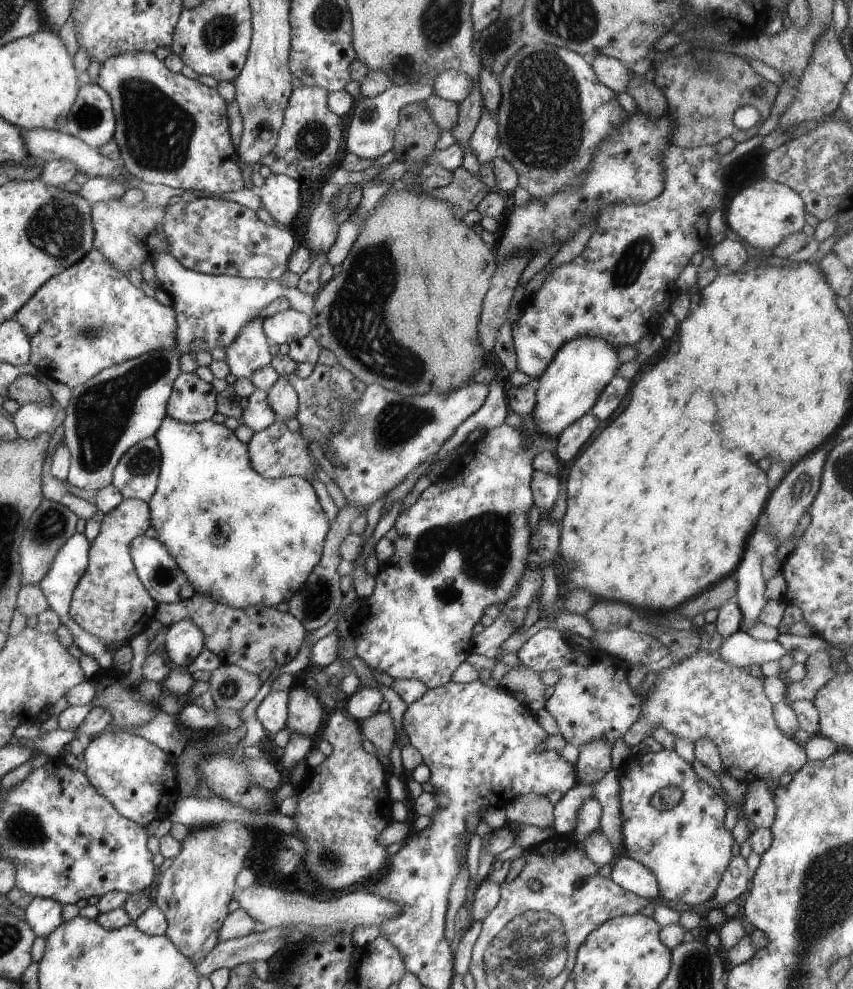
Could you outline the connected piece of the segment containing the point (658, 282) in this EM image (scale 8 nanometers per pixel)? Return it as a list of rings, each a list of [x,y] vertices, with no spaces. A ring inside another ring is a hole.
[[[668,145],[660,158],[664,171],[661,194],[639,205],[615,201],[598,212],[593,233],[579,256],[571,262],[555,266],[546,275],[540,289],[526,301],[521,316],[512,322],[517,371],[533,381],[539,379],[556,351],[573,338],[597,338],[617,351],[655,333],[659,316],[668,312],[671,300],[678,292],[674,285],[677,275],[689,264],[689,258],[695,252],[701,252],[711,240],[708,219],[715,207],[719,207],[724,194],[723,170],[719,168],[718,161],[719,156],[711,145],[689,149]]]

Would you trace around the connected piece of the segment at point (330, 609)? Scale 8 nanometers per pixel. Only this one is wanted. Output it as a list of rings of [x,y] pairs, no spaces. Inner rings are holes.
[[[345,504],[345,507],[338,511],[335,520],[329,524],[318,564],[313,566],[307,579],[286,601],[288,613],[290,613],[301,626],[303,626],[303,629],[306,632],[318,629],[325,625],[331,616],[336,614],[338,607],[340,606],[340,601],[342,600],[343,595],[338,588],[340,576],[337,574],[337,566],[341,560],[338,554],[338,546],[349,534],[349,524],[360,514],[361,511],[365,511],[365,509],[355,509],[349,504]]]

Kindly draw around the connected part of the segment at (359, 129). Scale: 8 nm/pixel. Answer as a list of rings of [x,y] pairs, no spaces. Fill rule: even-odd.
[[[434,75],[433,77],[422,77],[418,82],[412,84],[391,84],[385,91],[382,91],[378,96],[372,98],[356,98],[353,104],[353,114],[351,114],[351,120],[349,120],[349,124],[347,124],[347,132],[345,132],[345,150],[361,159],[377,159],[384,153],[391,151],[394,144],[395,128],[398,124],[399,110],[407,104],[423,101],[432,95],[432,83],[435,76],[437,75]]]

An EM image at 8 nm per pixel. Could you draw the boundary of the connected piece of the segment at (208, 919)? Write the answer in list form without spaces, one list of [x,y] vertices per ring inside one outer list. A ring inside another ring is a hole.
[[[234,821],[199,829],[191,827],[180,843],[180,852],[173,858],[171,866],[159,875],[152,904],[164,913],[164,936],[194,968],[219,942],[219,930],[228,916],[227,905],[237,888],[234,879],[244,868],[253,837],[253,832]]]

